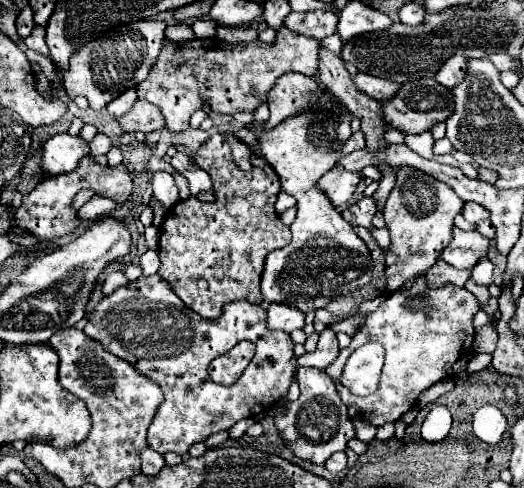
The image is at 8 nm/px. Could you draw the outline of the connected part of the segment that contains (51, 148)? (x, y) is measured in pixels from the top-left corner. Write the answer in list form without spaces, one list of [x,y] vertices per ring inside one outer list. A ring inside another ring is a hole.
[[[58,133],[44,143],[42,167],[50,175],[70,173],[78,167],[78,161],[88,153],[90,153],[90,147],[84,139],[72,137],[68,133]]]

